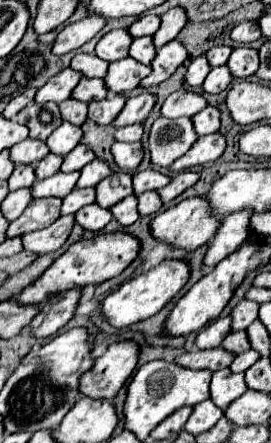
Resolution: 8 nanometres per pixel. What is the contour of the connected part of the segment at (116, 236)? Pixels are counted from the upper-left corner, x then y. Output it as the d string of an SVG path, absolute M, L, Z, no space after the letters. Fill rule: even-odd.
M99 232L97 236L89 238L89 240L81 240L75 242L73 246L69 246L69 250L65 254L61 254L45 272L43 276L33 282L31 286L27 286L17 300L23 304L41 304L47 296L75 288L75 286L87 286L87 284L101 284L109 278L119 276L141 252L141 240L133 234L127 232L113 232L113 234L103 234Z

